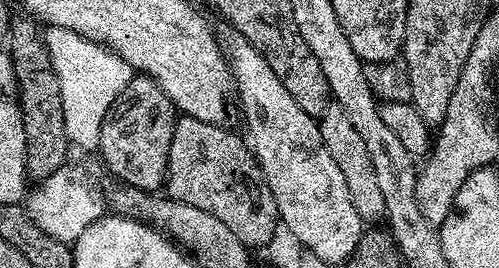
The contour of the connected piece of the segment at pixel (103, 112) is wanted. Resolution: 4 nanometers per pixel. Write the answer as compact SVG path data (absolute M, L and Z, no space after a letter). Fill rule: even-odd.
M47 26L42 31L43 45L49 52L49 60L61 86L61 108L65 116L65 132L72 147L98 151L101 140L101 124L115 105L117 96L125 92L125 84L133 76L132 68L121 56L77 32L60 26Z

